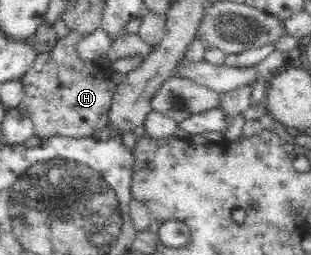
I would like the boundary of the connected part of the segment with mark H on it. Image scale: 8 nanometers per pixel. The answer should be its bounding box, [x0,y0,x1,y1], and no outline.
[17,31,117,138]

